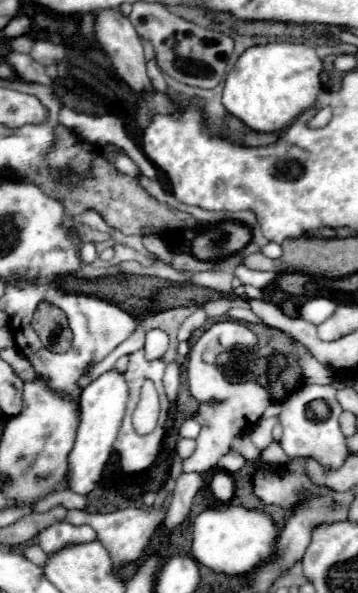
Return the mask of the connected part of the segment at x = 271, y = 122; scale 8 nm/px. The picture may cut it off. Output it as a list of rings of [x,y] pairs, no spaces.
[[[292,42],[252,46],[240,54],[234,66],[224,84],[222,104],[248,128],[256,132],[280,132],[286,124],[306,114],[310,114],[310,128],[320,128],[330,122],[332,110],[328,106],[318,108],[318,94],[324,90],[320,80],[322,58],[312,46]]]

